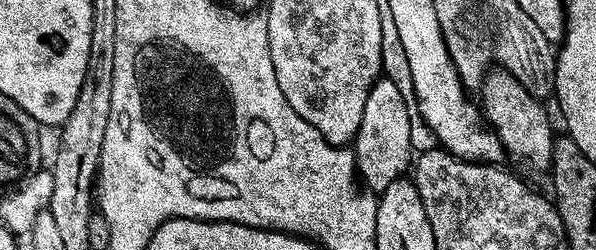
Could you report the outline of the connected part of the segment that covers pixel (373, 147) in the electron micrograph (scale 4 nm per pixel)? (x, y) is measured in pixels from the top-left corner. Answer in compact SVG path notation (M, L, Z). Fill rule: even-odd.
M382 75L371 86L367 106L363 106L363 122L355 137L357 174L364 187L374 194L380 194L391 182L402 179L410 171L415 160L411 146L411 122L407 119L407 106L403 103L395 82Z

